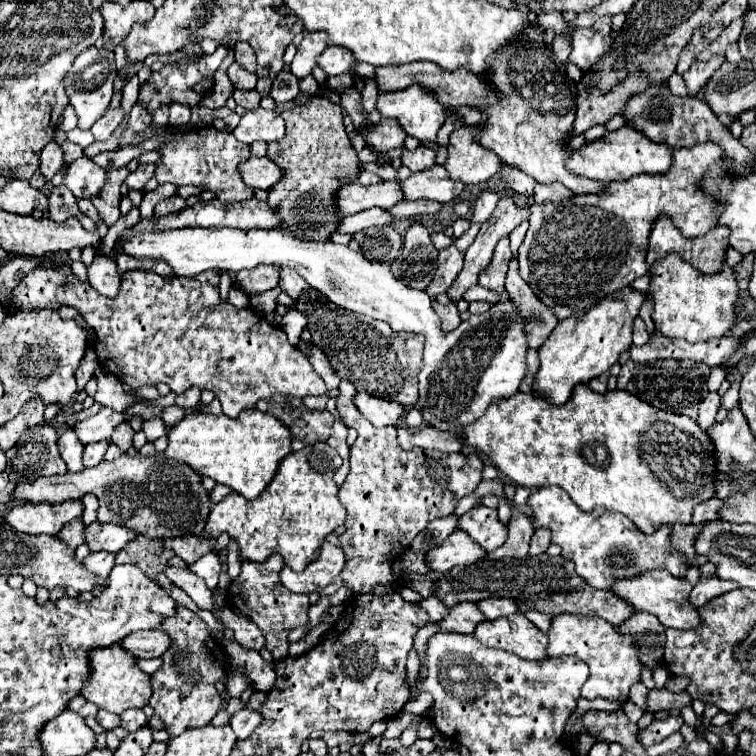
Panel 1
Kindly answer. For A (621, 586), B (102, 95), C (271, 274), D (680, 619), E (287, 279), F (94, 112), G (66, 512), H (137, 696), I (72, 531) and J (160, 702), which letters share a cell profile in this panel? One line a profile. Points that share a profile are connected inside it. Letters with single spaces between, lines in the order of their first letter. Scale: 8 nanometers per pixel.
A D
B F
C
E
G
H
I
J

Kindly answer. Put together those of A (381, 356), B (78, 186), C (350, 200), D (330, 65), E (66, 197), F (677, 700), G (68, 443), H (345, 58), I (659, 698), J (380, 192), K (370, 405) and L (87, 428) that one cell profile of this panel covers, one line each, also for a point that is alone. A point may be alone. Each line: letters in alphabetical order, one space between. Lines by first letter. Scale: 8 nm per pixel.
A
B
C J
D H
E
F I
G
K
L

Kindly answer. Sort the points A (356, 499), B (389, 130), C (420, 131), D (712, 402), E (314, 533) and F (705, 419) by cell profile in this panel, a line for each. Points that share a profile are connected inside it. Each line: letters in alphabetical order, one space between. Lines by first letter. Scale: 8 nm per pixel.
A
B
C
D F
E

